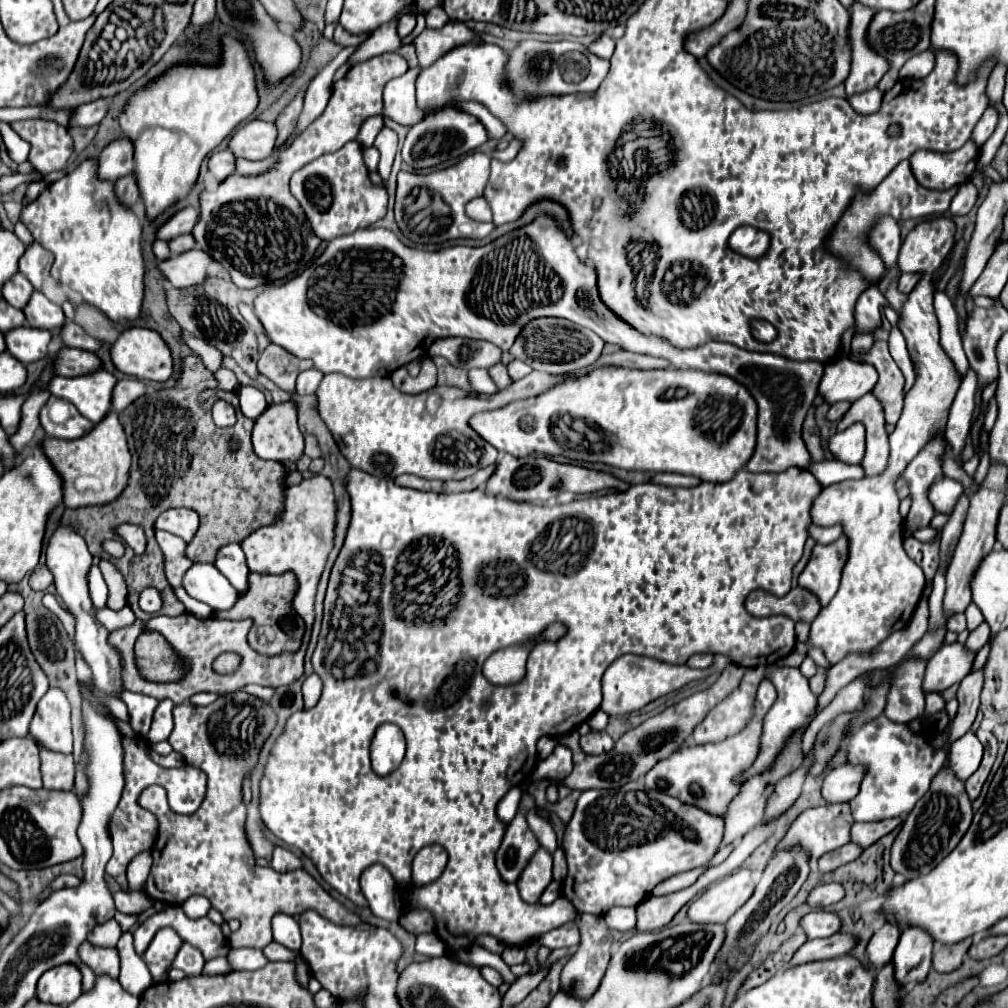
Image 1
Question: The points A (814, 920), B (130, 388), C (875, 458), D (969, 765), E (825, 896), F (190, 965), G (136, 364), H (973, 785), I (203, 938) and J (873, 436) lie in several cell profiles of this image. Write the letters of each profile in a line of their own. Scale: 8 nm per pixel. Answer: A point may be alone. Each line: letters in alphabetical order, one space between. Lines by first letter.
A
B
C J
D
E
F
G
H
I

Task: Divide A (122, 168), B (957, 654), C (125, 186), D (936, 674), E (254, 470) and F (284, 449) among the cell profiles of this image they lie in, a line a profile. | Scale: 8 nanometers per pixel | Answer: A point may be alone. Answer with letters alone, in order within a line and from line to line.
A
B D
C
E
F

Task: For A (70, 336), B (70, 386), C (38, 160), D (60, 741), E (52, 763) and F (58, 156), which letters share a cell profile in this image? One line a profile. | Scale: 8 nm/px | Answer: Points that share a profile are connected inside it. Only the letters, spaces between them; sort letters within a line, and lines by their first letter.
A
B
C F
D
E

